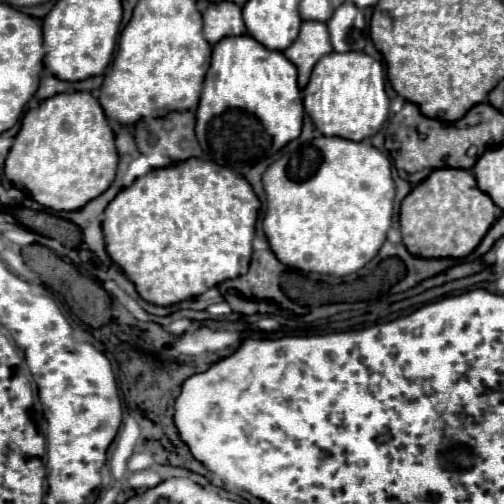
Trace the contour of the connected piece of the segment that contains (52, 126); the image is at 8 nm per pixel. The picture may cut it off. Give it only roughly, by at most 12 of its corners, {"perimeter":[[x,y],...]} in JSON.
{"perimeter":[[59,93],[24,114],[15,187],[77,211],[119,157],[99,101]]}

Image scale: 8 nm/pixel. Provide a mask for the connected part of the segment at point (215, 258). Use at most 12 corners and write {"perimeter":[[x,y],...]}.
{"perimeter":[[189,159],[105,209],[107,255],[153,305],[247,273],[251,185]]}

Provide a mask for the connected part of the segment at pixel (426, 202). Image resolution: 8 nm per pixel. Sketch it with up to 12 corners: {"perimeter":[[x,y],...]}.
{"perimeter":[[435,169],[401,203],[407,251],[467,257],[497,205],[463,169]]}

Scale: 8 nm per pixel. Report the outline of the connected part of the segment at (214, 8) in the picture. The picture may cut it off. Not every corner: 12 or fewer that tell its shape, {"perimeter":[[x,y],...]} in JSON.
{"perimeter":[[211,3],[203,13],[205,39],[245,35],[241,7]]}

